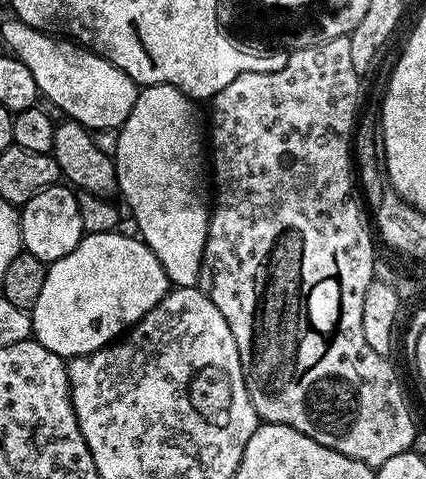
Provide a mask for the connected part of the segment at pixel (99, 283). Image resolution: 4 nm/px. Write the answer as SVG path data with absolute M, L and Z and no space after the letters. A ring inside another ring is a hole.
M124 231L107 234L85 234L81 241L63 258L52 261L47 267L47 278L39 294L39 302L31 309L33 336L47 350L63 358L86 356L105 348L125 335L133 325L139 323L148 312L169 293L170 282L159 258L136 235Z

